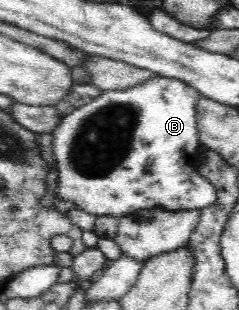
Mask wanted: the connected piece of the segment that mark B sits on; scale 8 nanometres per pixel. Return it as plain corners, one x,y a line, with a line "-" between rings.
155,74
152,79
138,83
136,87
130,89
112,89
112,91
102,90
102,95
98,95
98,99
94,98
90,103
74,109
70,115
61,119
58,127
51,132
52,147
54,161
58,170
57,195
58,202
71,203
76,209
81,209
90,215
100,217
100,215
115,215
116,217
124,217
128,213
136,213
136,211
154,209
161,207
170,211
184,211
184,209
202,210
205,207
213,206
217,202
217,189
202,175
199,175
196,166
199,140
197,128
197,101
200,93
194,88
182,83
179,79
172,79
165,75

